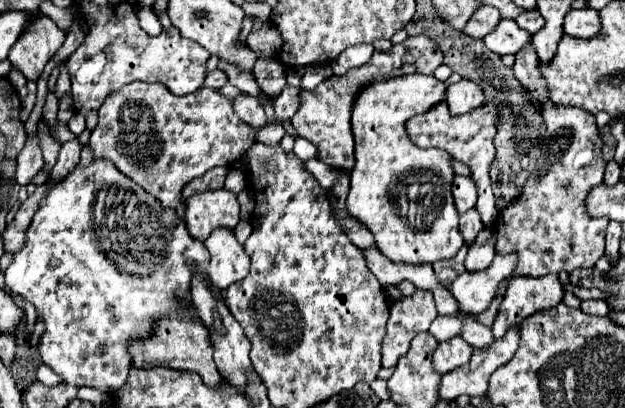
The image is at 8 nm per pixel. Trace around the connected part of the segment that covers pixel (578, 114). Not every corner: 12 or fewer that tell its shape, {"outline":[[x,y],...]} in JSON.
{"outline":[[534,44],[514,74],[546,122],[546,148],[494,224],[512,276],[594,266],[608,218],[602,138],[582,108],[554,106]]}

